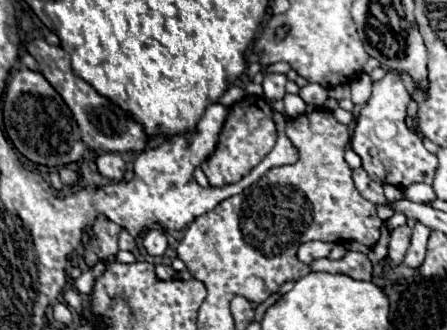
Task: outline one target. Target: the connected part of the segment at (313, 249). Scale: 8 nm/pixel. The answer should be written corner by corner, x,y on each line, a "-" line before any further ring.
306,242
298,248
298,258
306,264
318,260
318,258
326,258
330,254
330,250
334,248
336,244
332,242

